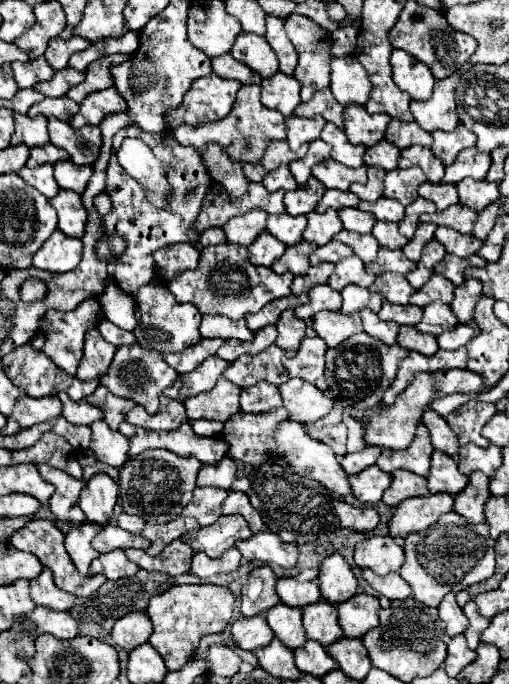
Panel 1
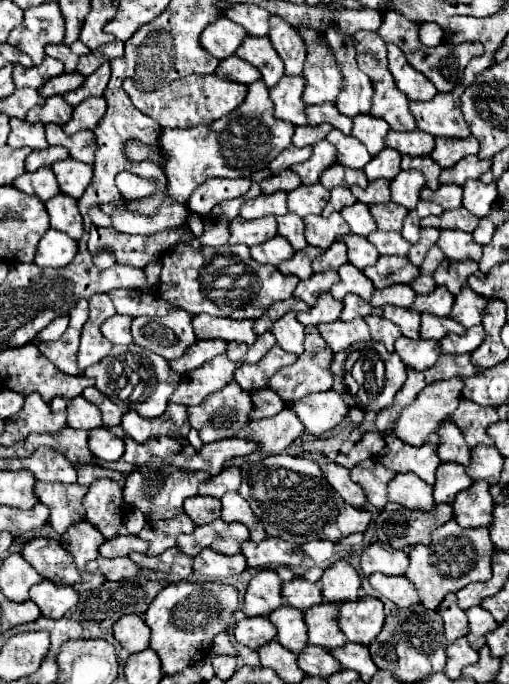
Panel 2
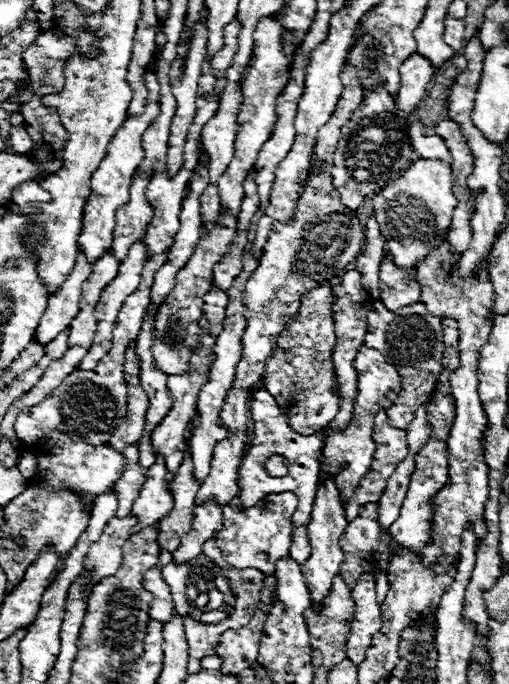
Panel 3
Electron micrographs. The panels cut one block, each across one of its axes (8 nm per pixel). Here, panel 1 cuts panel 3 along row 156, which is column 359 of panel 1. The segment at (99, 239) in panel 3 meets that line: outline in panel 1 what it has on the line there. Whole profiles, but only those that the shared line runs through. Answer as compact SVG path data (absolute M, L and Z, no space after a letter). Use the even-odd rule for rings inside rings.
M348 104L344 108L344 132L352 144L376 144L384 138L388 122L388 114L368 114L360 104Z

